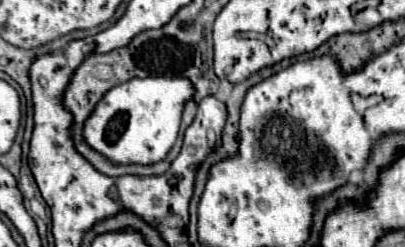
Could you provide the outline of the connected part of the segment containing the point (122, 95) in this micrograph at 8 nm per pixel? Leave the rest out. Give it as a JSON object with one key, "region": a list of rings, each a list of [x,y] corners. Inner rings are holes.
{"region":[[[183,77],[129,79],[111,87],[99,99],[83,125],[83,139],[93,151],[101,153],[113,165],[155,165],[171,151],[181,125],[183,105],[191,95],[193,87]],[[111,135],[117,135],[115,143],[111,143]],[[123,141],[131,141],[131,145],[121,145]]]}

